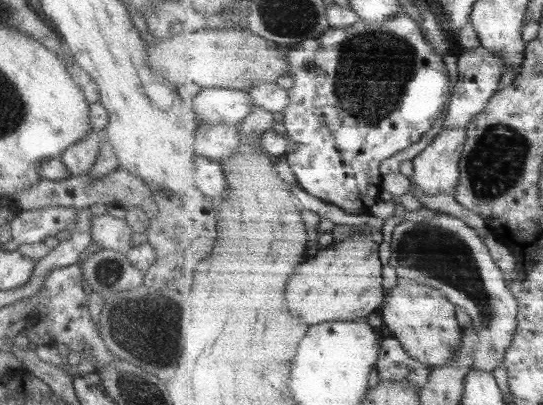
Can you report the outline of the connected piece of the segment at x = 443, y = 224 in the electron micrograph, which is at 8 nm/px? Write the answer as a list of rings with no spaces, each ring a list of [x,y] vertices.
[[[440,212],[440,215],[429,221],[407,220],[399,224],[394,228],[390,245],[389,264],[395,268],[399,278],[416,281],[419,285],[432,285],[442,291],[451,303],[463,307],[470,316],[471,324],[479,336],[477,349],[475,349],[474,369],[493,374],[493,370],[505,364],[505,354],[514,343],[518,331],[519,304],[515,294],[509,289],[502,269],[493,259],[490,249],[477,231],[458,217]]]

